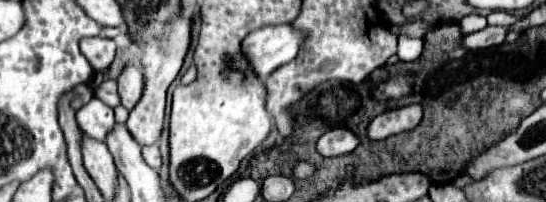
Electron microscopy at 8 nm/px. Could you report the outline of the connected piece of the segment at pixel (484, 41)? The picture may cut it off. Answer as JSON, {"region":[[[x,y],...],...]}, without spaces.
{"region":[[[487,26],[481,32],[473,32],[469,36],[463,38],[463,46],[467,50],[479,50],[479,48],[489,48],[489,46],[497,46],[505,40],[507,28],[503,26]]]}

